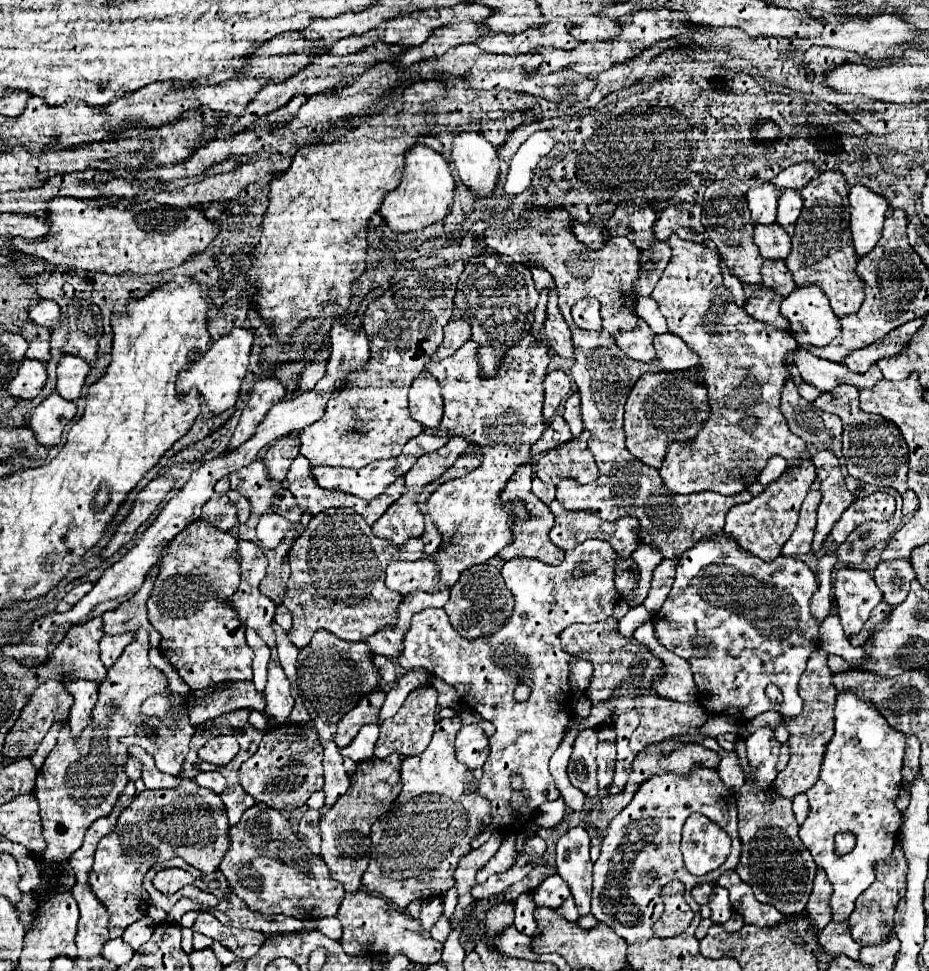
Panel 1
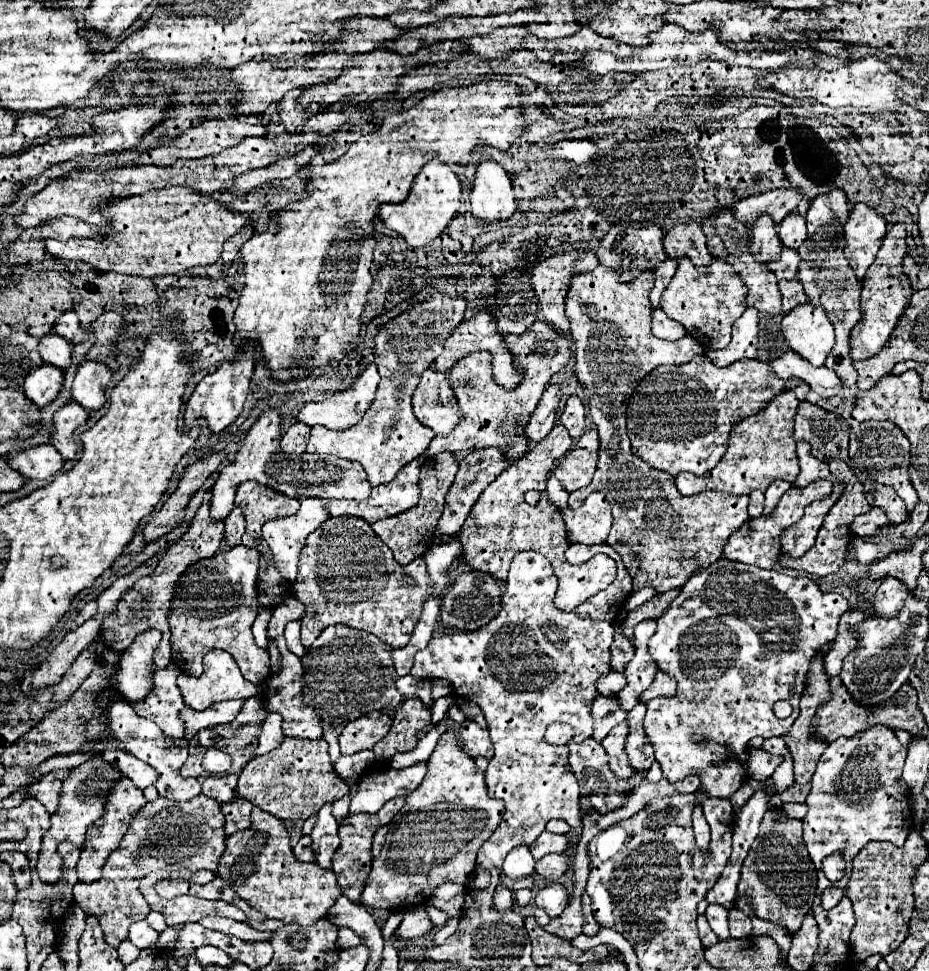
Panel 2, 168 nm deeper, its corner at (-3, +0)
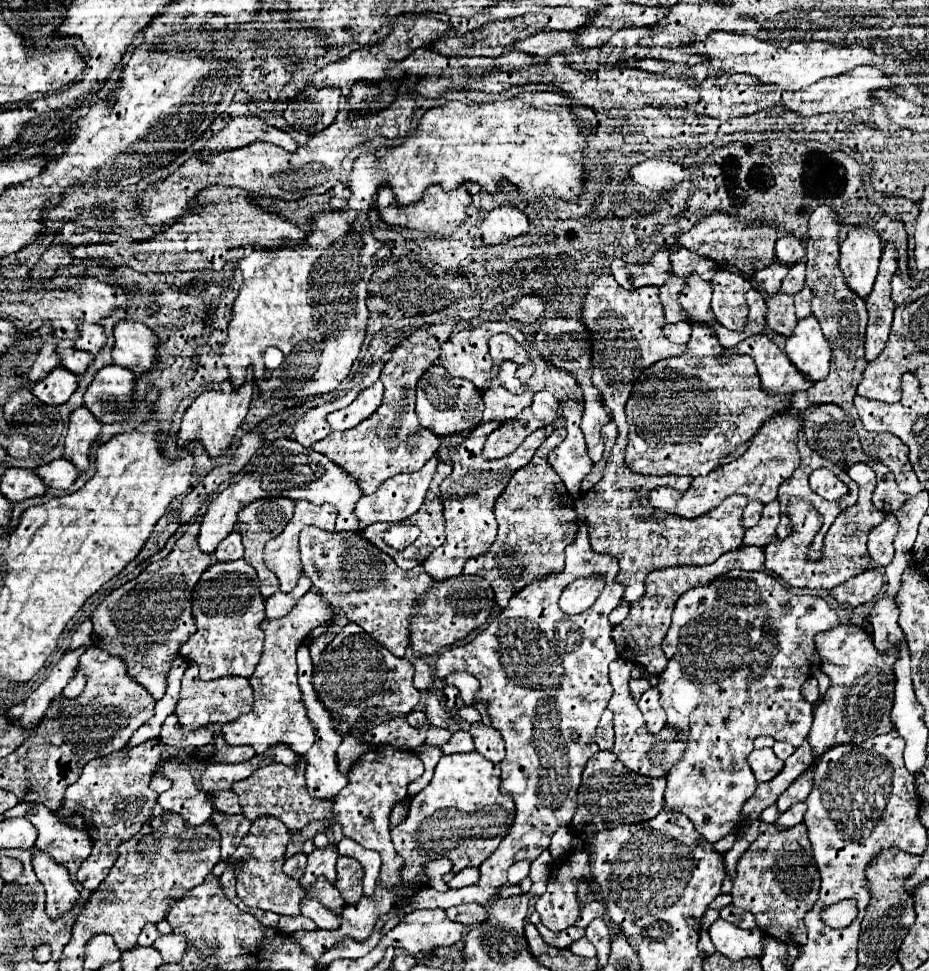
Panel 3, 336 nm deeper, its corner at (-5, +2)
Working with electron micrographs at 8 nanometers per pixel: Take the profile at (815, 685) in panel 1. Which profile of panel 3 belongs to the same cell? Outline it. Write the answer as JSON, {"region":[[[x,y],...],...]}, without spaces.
{"region":[[[813,766],[811,768],[807,768],[795,782],[791,782],[791,786],[779,796],[779,800],[777,800],[777,808],[781,810],[781,812],[785,812],[791,804],[795,804],[795,802],[805,802],[807,800],[807,796],[809,796],[809,792],[811,792],[811,788],[813,788]]]}

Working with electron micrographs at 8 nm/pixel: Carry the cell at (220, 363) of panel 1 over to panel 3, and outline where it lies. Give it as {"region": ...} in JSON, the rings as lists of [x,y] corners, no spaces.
{"region":[[[245,380],[241,388],[235,388],[231,392],[203,390],[193,400],[193,404],[187,408],[187,412],[181,420],[181,430],[177,434],[177,444],[185,446],[191,440],[199,440],[205,446],[209,456],[221,456],[223,454],[221,450],[225,450],[231,444],[239,424],[243,422],[243,418],[247,414],[247,408],[249,408],[249,402],[251,402],[251,396],[253,396],[253,380]]]}

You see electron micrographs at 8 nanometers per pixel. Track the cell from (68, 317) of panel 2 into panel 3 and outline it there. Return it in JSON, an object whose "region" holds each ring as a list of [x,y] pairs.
{"region":[[[81,322],[79,324],[79,338],[75,340],[77,350],[87,350],[91,354],[97,354],[105,346],[105,334],[99,324]]]}

